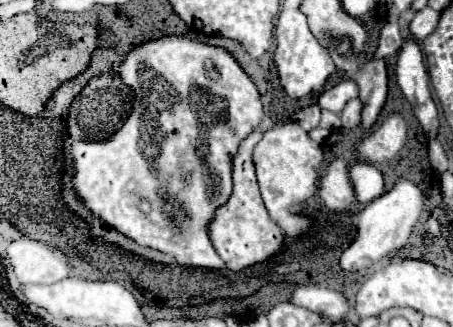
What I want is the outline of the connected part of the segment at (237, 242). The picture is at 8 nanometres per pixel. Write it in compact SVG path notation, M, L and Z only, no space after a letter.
M253 131L239 145L239 153L233 159L233 195L221 209L217 209L215 219L209 225L209 237L211 237L217 253L221 255L221 259L227 263L227 267L231 271L243 271L247 267L259 265L259 263L267 261L269 257L273 257L273 253L277 253L277 249L281 249L281 245L285 245L283 231L271 221L269 213L263 205L261 191L257 185L257 175L253 169L253 149L255 149L257 141L261 141L261 133L263 131Z

